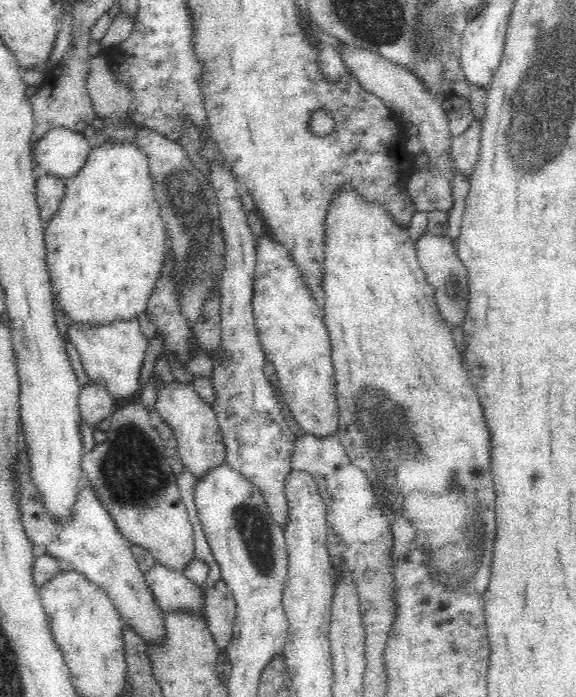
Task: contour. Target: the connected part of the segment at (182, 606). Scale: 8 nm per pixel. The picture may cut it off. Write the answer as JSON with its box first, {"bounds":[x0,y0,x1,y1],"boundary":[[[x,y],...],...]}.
{"bounds":[144,562,208,628],"boundary":[[[157,562],[144,576],[162,611],[170,614],[182,612],[190,614],[192,618],[203,618],[208,628],[206,596],[194,582],[186,579],[182,571],[166,568]]]}

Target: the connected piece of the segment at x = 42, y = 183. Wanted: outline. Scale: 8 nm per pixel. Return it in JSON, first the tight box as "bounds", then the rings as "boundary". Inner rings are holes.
{"bounds":[37,174,66,222],"boundary":[[[37,174],[37,203],[40,216],[46,222],[61,205],[66,192],[66,180],[52,174]]]}

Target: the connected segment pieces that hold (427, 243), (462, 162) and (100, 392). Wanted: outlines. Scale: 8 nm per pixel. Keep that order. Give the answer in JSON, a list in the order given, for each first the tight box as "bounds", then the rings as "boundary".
[{"bounds":[415,235,468,328],"boundary":[[[425,235],[415,244],[416,254],[427,281],[436,289],[435,301],[444,320],[451,324],[451,328],[460,326],[466,310],[466,296],[468,296],[468,273],[464,263],[454,253],[452,240],[446,236]]]},{"bounds":[450,117,482,180],"boundary":[[[474,117],[470,126],[465,128],[465,132],[458,137],[453,137],[450,147],[450,158],[452,164],[460,174],[464,174],[468,180],[472,176],[476,160],[479,156],[480,140],[482,138],[482,121]]]},{"bounds":[78,381,115,429],"boundary":[[[89,381],[80,389],[78,397],[81,418],[92,428],[96,429],[98,422],[112,416],[115,398],[108,393],[106,388]]]}]

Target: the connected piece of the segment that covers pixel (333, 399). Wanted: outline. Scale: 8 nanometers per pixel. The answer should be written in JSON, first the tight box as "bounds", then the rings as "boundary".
{"bounds":[252,231,339,438],"boundary":[[[266,231],[262,232],[256,246],[257,263],[253,284],[252,306],[256,328],[262,343],[265,357],[275,367],[280,381],[280,389],[290,412],[294,414],[302,432],[318,438],[336,434],[339,425],[339,406],[337,403],[336,377],[331,359],[331,342],[325,322],[320,315],[320,307],[310,295],[308,287],[290,255],[282,244],[276,243]]]}

